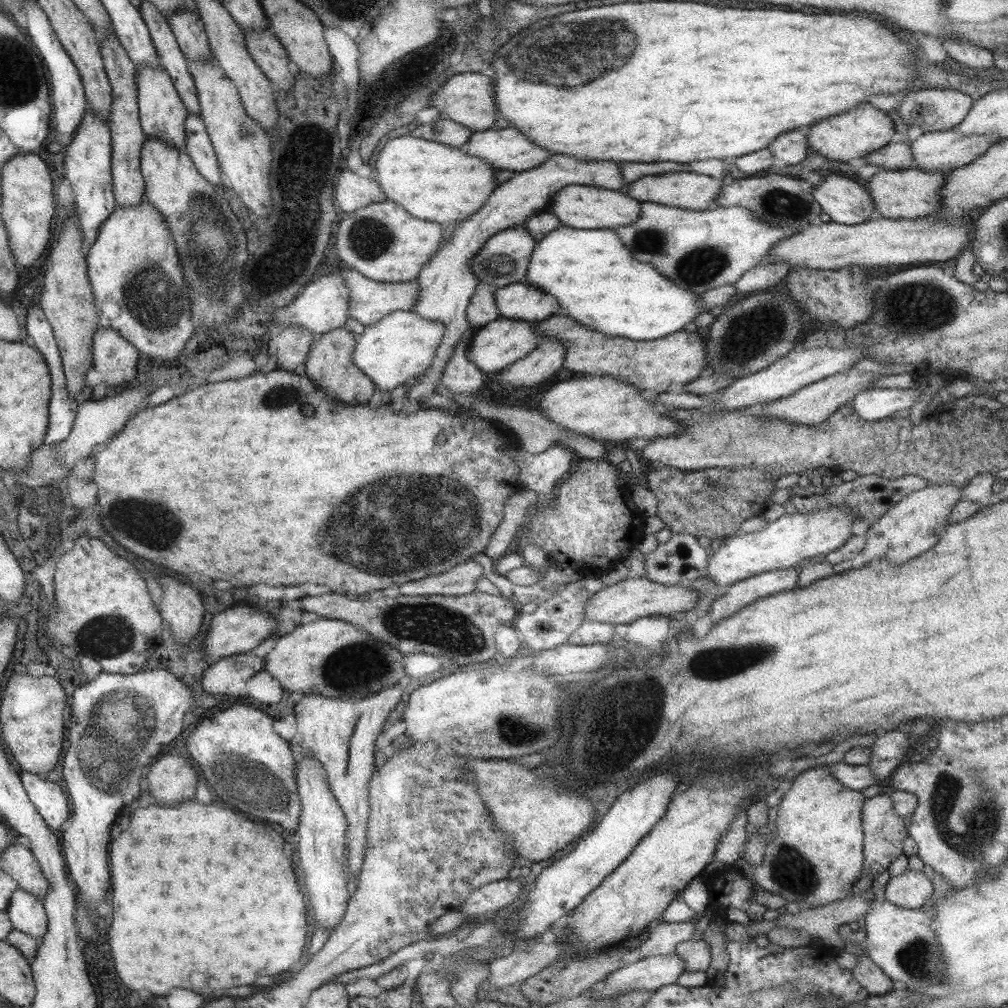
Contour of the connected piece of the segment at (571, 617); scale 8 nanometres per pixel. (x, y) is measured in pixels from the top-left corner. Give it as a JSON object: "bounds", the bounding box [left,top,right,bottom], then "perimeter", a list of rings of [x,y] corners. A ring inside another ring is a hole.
{"bounds":[511,576,603,650],"perimeter":[[[599,576],[583,577],[572,583],[569,582],[564,589],[556,591],[550,598],[539,603],[531,614],[519,614],[517,618],[513,618],[511,621],[513,628],[523,636],[523,640],[533,650],[547,650],[547,648],[563,644],[567,642],[571,632],[583,622],[585,601],[601,587],[603,587],[603,582]]]}

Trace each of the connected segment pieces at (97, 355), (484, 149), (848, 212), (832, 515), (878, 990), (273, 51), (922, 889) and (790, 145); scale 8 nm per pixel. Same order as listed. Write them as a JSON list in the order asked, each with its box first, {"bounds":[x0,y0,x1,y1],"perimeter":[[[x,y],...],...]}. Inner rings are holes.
[{"bounds":[92,326,138,391],"perimeter":[[[99,326],[92,336],[92,368],[102,377],[102,382],[111,391],[115,386],[125,386],[135,376],[138,350],[116,330]]]},{"bounds":[458,127,549,173],"perimeter":[[[511,127],[472,131],[468,137],[458,150],[488,162],[496,170],[515,173],[529,170],[541,164],[549,154]]]},{"bounds":[812,172,876,226],"perimeter":[[[827,172],[821,182],[812,188],[812,197],[820,206],[820,210],[829,215],[830,221],[837,224],[851,226],[876,216],[868,192],[861,184],[857,184],[846,175]]]},{"bounds":[706,507,856,586],"perimeter":[[[831,507],[813,513],[784,514],[771,520],[763,530],[733,535],[723,546],[707,557],[706,577],[718,586],[729,586],[735,581],[775,569],[786,569],[819,559],[824,554],[839,549],[851,535],[850,526],[856,520],[853,511]]]},{"bounds":[851,955,893,995],"perimeter":[[[856,955],[857,963],[851,976],[868,993],[868,995],[881,995],[893,989],[892,980],[871,962],[868,955]]]},{"bounds":[244,29,296,91],"perimeter":[[[268,29],[244,30],[245,45],[252,61],[272,82],[274,88],[287,91],[292,88],[296,78],[287,68],[288,54]]]},{"bounds":[884,868,933,909],"perimeter":[[[908,868],[900,875],[891,877],[884,890],[887,902],[909,909],[921,909],[931,894],[933,894],[931,881],[923,871],[913,871]]]},{"bounds":[767,126,810,165],"perimeter":[[[801,126],[795,130],[783,132],[779,134],[779,138],[771,140],[767,149],[771,151],[776,163],[782,165],[801,162],[810,149],[805,142],[805,134],[807,134],[807,126]]]}]

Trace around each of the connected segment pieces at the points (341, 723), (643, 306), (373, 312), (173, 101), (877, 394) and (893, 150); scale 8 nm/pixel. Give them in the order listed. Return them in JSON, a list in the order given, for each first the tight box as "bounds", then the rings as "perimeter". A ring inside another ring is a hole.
[{"bounds":[289,684,403,876],"perimeter":[[[401,684],[386,686],[375,694],[369,695],[367,698],[363,697],[362,699],[331,698],[320,694],[304,693],[301,700],[293,705],[291,712],[296,720],[296,731],[289,740],[290,744],[295,751],[301,750],[303,755],[311,755],[320,762],[321,768],[325,771],[329,788],[346,818],[346,846],[349,854],[347,865],[351,871],[349,876],[358,876],[364,859],[366,828],[370,811],[368,782],[374,770],[374,741],[382,730],[381,726],[385,718],[387,718],[389,712],[395,707],[395,702],[399,702],[401,694],[403,694],[403,686]]]},{"bounds":[523,225,705,341],"perimeter":[[[559,225],[536,241],[523,282],[555,298],[562,314],[566,314],[581,326],[607,336],[625,337],[632,341],[667,336],[681,330],[683,325],[705,312],[698,304],[698,294],[673,286],[653,266],[635,260],[627,247],[621,244],[613,229],[581,230]]]},{"bounds":[339,267,419,327],"perimeter":[[[346,267],[339,268],[345,288],[348,290],[347,314],[349,318],[355,319],[365,327],[383,318],[393,311],[409,311],[417,302],[416,296],[419,290],[417,283],[405,282],[377,282],[364,277],[360,272]]]},{"bounds":[136,66,187,150],"perimeter":[[[139,66],[139,68],[136,68],[136,72],[138,121],[145,136],[161,139],[163,144],[173,146],[175,150],[184,150],[185,133],[183,123],[187,116],[187,110],[183,106],[169,76],[162,68],[147,68],[147,66]]]},{"bounds":[847,388,919,421],"perimeter":[[[875,388],[860,390],[847,402],[863,421],[881,420],[896,410],[907,413],[919,398],[919,388]]]},{"bounds":[862,142,915,170],"perimeter":[[[901,142],[895,144],[888,143],[879,150],[873,150],[871,154],[862,156],[863,162],[875,165],[879,169],[899,170],[899,169],[915,169],[911,151],[909,146]]]}]

